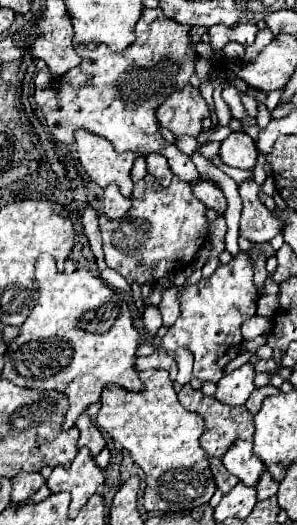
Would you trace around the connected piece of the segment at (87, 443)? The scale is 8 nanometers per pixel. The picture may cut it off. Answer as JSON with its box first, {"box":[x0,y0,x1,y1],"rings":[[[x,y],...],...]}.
{"box":[75,413,105,455],"rings":[[[81,413],[79,419],[75,421],[75,427],[79,427],[81,437],[79,437],[79,447],[89,447],[91,455],[97,455],[105,447],[105,437],[97,429],[97,425],[91,423],[87,413]]]}

